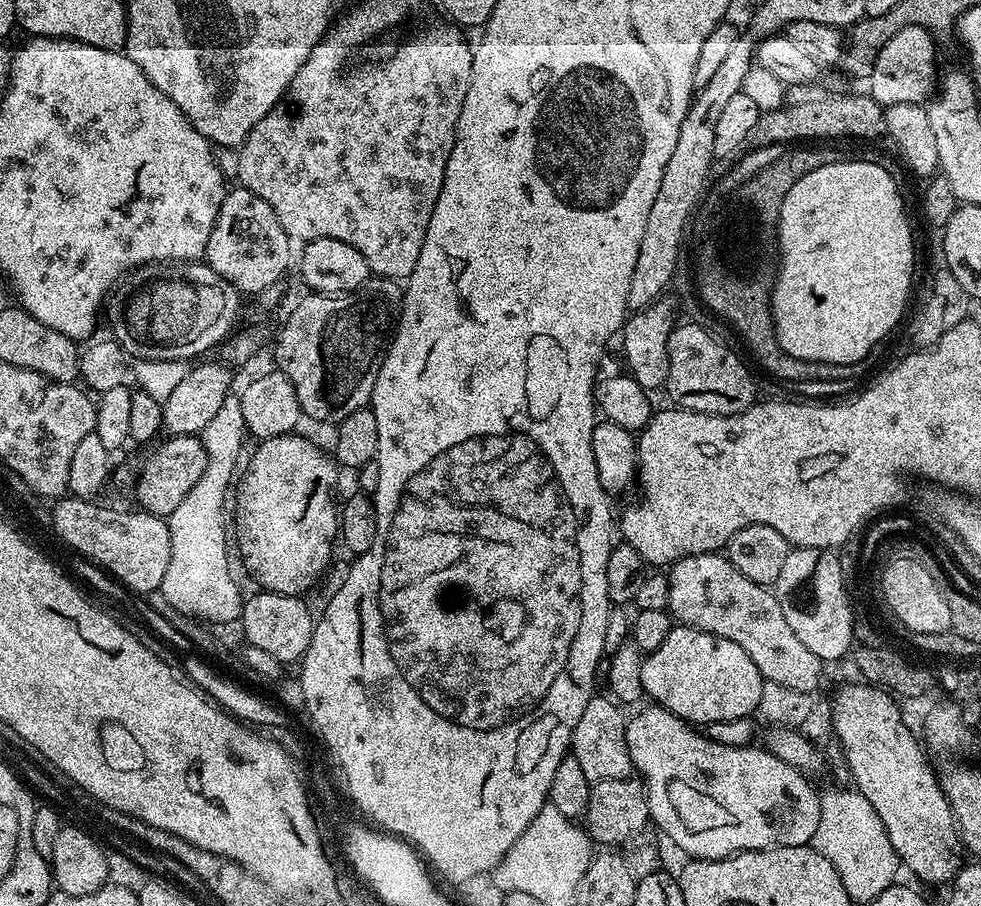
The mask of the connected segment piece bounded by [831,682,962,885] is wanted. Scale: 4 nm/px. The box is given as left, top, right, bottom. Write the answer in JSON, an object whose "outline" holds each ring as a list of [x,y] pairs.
{"outline":[[[859,683],[842,685],[832,700],[831,731],[845,752],[851,783],[878,810],[899,863],[928,884],[947,885],[962,867],[962,845],[938,772],[924,757],[917,733],[908,729],[897,699],[875,684]]]}

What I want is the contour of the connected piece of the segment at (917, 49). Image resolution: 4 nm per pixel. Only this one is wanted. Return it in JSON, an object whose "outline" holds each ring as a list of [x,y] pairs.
{"outline":[[[906,26],[882,46],[882,54],[874,62],[872,75],[866,81],[867,91],[885,108],[899,103],[924,104],[937,91],[936,44],[926,28]]]}

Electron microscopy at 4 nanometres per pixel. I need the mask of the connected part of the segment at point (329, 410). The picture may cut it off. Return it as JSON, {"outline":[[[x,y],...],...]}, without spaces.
{"outline":[[[380,278],[336,296],[304,295],[308,296],[297,302],[280,333],[275,333],[275,367],[290,378],[307,419],[339,422],[372,399],[378,370],[400,318],[402,288],[395,280]]]}

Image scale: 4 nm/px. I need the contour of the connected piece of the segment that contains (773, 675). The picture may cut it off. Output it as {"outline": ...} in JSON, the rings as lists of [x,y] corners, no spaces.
{"outline":[[[707,552],[687,556],[671,565],[667,577],[670,586],[667,609],[675,621],[738,643],[765,680],[792,690],[818,692],[824,678],[824,662],[795,637],[775,593],[739,573],[727,555]]]}

